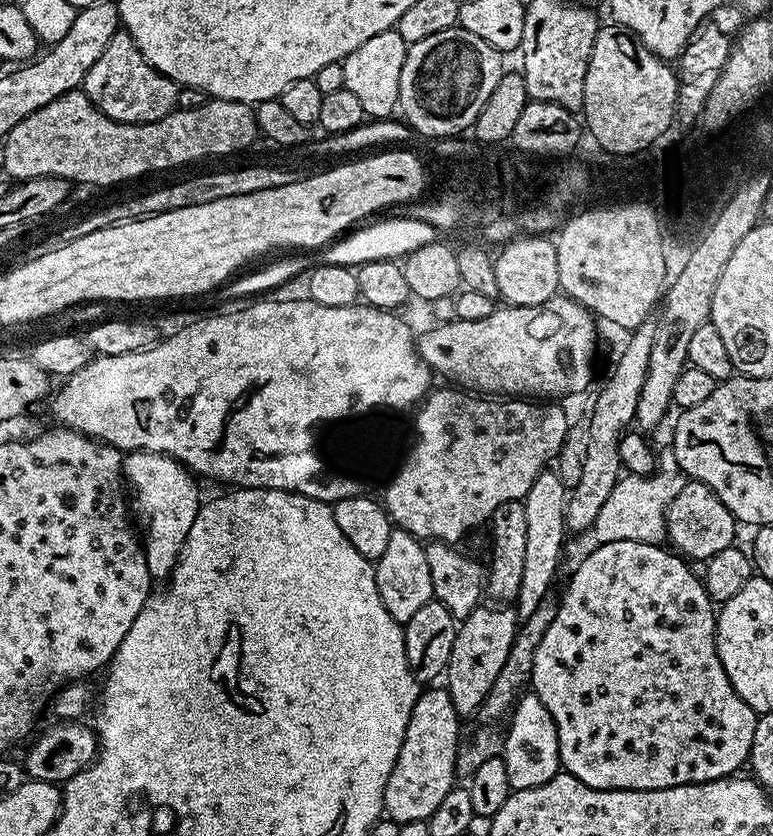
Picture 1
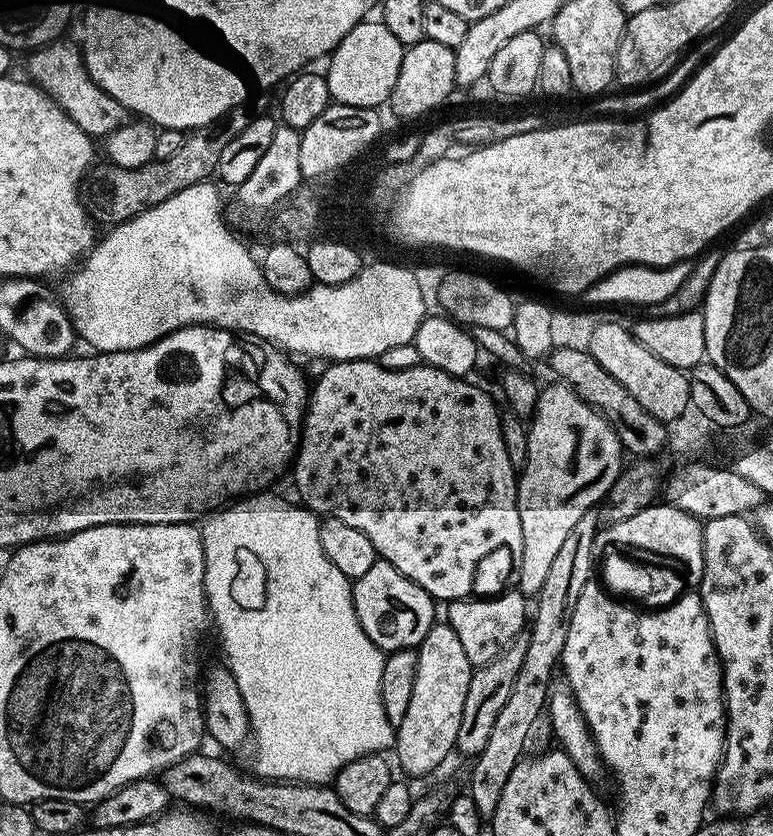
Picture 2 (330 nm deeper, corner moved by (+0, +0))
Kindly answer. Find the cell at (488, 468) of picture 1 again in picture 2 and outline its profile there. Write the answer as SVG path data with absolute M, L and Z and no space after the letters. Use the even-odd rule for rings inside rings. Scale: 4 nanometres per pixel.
M375 359L371 360L337 360L329 363L328 368L320 377L317 378L316 384L311 385L310 395L308 398L308 407L304 414L302 427L300 429L300 443L297 447L294 457L294 463L291 465L292 480L296 483L296 492L299 503L303 507L319 514L321 517L333 516L342 522L346 522L346 526L354 526L354 530L362 530L362 534L366 534L366 538L370 538L370 542L374 542L376 547L376 555L381 560L390 562L390 566L394 566L398 570L402 570L402 574L406 574L406 578L410 578L414 582L418 582L418 586L422 586L422 590L426 590L432 599L437 602L451 602L453 600L462 600L472 596L472 591L468 589L468 580L472 580L472 568L476 568L476 560L480 560L480 556L484 556L484 552L488 552L488 548L496 548L496 544L512 544L512 548L516 548L516 553L522 554L522 522L520 521L520 511L516 505L516 485L518 483L517 469L510 466L510 458L506 454L506 446L502 446L502 430L500 429L501 409L496 409L496 404L479 388L476 384L471 384L471 379L461 378L459 376L451 376L437 368L427 366L419 366L420 368L383 368L380 362Z

